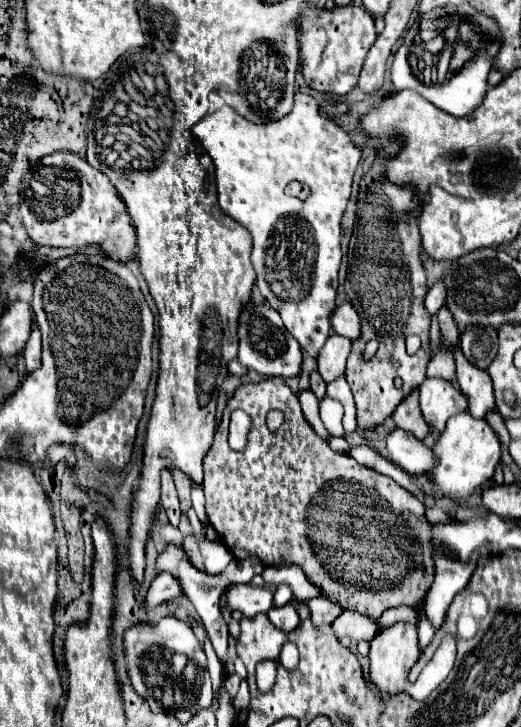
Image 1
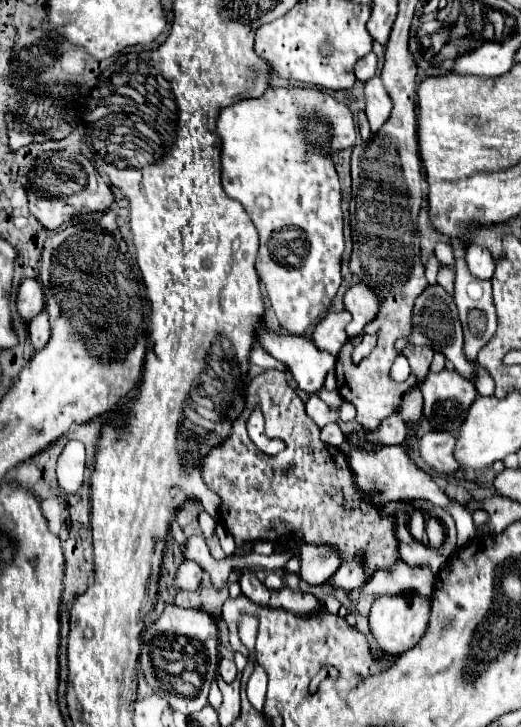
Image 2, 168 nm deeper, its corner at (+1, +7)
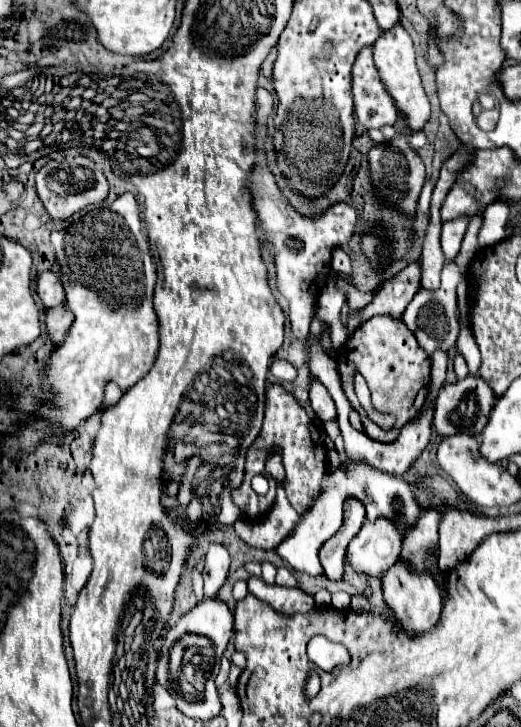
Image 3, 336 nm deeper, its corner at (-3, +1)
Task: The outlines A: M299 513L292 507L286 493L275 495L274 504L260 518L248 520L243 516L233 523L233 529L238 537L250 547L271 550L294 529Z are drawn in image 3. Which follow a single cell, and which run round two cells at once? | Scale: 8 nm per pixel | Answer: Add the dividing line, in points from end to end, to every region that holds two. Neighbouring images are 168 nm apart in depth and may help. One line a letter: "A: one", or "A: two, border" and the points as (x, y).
A: one

